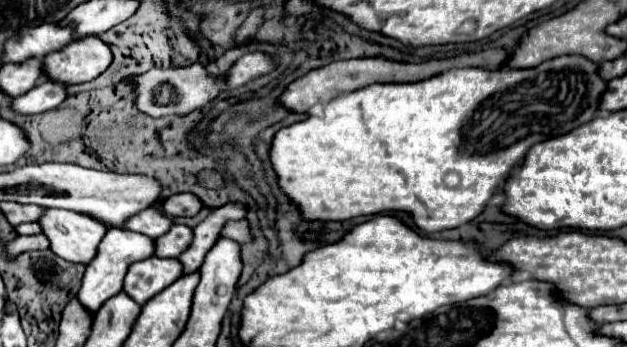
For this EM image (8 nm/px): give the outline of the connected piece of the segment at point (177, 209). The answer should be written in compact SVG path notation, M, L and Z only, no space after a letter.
M179 193L163 201L163 211L171 217L193 217L201 207L201 201L193 193Z

